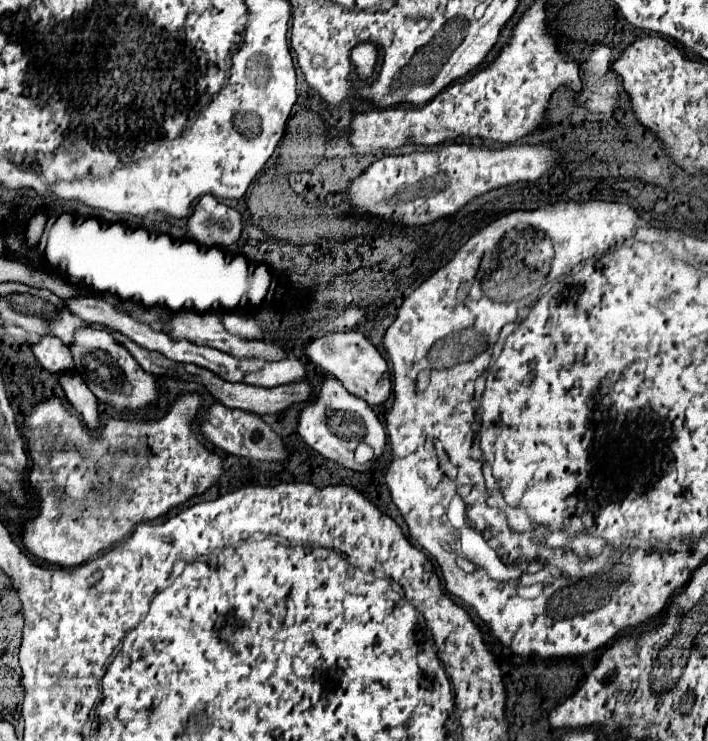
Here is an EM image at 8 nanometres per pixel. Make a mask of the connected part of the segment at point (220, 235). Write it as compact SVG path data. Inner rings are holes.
M207 194L195 206L187 230L201 246L227 248L241 238L241 214Z

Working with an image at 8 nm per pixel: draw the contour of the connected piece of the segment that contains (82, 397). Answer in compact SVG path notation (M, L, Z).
M73 372L71 376L67 376L67 380L61 380L59 384L63 386L69 404L81 416L83 424L89 430L97 430L101 426L101 420L99 420L99 404L97 404L97 398L93 396L93 392L83 382L83 378L77 372Z

